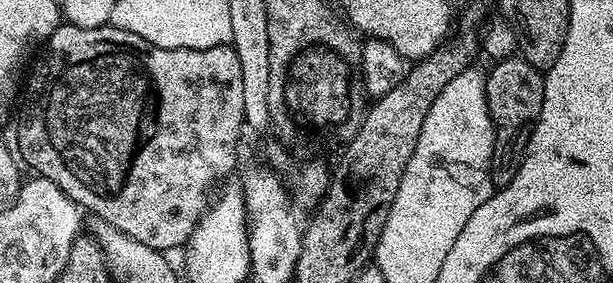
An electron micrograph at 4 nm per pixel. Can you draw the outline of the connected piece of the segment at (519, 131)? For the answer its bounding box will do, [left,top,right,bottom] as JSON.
[483,57,545,188]

